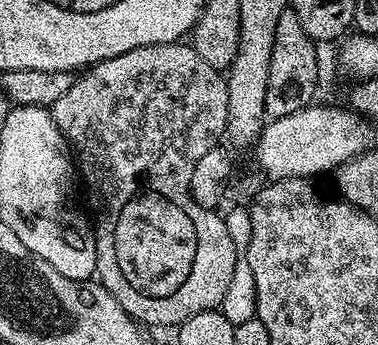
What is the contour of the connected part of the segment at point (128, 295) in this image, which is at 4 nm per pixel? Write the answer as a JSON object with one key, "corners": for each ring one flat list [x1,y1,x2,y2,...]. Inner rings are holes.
{"corners":[[172,41,171,43,163,43,162,45,144,45,143,47,135,47,131,51,127,51,123,55,115,55,106,61,100,61,98,65,91,65,84,70,74,80,74,83,68,91,63,95,59,95,59,99,51,106,51,112,55,123,59,127,59,131,69,142,69,148,75,158,76,168,85,176,85,185,89,188,89,193,93,196,93,201,97,204,97,221,95,217,95,232,97,235,97,272,96,276,99,278,99,284,104,287,113,298,123,307,123,311,127,311,134,321,140,323,142,326,148,325,173,325,172,327,179,327,187,319,191,319,200,313,212,313,223,303,223,295,227,295,227,287,231,287,231,275,235,275,235,263,239,260,239,250,237,244,231,239,231,231,227,231,225,226,225,218,220,212,204,209,199,203,195,203,195,199,189,190,191,183,191,171,195,171,195,163,199,163,199,158,207,152,211,151,211,147,222,144,223,138,226,136,225,128,227,127,227,83,223,76,222,70,211,67,211,63,207,63,202,59,198,53,193,49,192,44,178,43]]}

